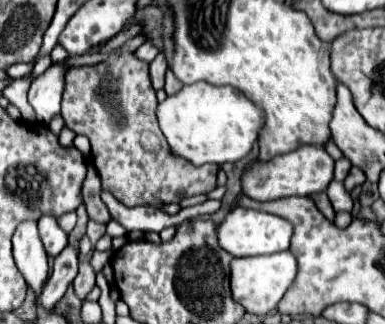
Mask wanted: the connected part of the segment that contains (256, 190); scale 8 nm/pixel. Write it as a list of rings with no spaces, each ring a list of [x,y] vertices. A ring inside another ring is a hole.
[[[301,145],[291,153],[273,157],[269,163],[255,161],[253,169],[249,167],[247,175],[243,177],[243,191],[247,197],[257,201],[273,201],[291,195],[323,193],[333,181],[333,167],[335,167],[333,157],[321,145]]]

